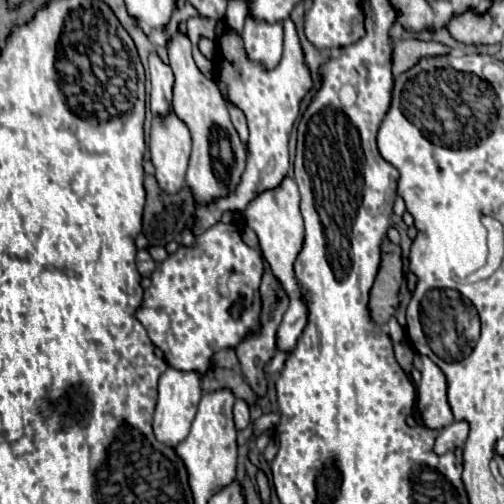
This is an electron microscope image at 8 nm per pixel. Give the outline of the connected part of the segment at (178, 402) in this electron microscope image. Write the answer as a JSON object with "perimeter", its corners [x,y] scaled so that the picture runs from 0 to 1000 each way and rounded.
{"perimeter":[[[333,730],[313,758],[313,802],[306,813],[306,865],[310,873],[317,873],[321,881],[333,885],[349,885],[357,881],[357,873],[365,873],[377,857],[381,833],[389,825],[393,813],[393,798],[401,786],[401,770],[397,770],[397,746],[389,738],[357,738],[345,730]]]}

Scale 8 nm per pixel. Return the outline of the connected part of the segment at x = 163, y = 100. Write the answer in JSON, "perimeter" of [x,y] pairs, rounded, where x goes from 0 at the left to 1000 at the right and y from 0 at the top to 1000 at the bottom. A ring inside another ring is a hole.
{"perimeter":[[[302,103],[298,115],[298,151],[302,151],[302,222],[306,226],[325,226],[337,206],[341,206],[341,167],[345,167],[345,147],[337,139],[333,127],[325,127],[325,119]]]}

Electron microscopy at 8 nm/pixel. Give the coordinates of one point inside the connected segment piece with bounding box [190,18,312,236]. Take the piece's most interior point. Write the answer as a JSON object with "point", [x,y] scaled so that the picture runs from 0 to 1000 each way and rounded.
{"point":[536,196]}

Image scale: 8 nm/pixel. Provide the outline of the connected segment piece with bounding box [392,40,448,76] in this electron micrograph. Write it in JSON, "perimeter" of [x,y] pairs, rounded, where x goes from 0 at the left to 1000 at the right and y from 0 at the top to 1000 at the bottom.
{"perimeter":[[[794,79],[778,91],[778,147],[790,151],[817,135],[841,111],[889,107],[889,95],[869,83],[833,83],[833,79]]]}

